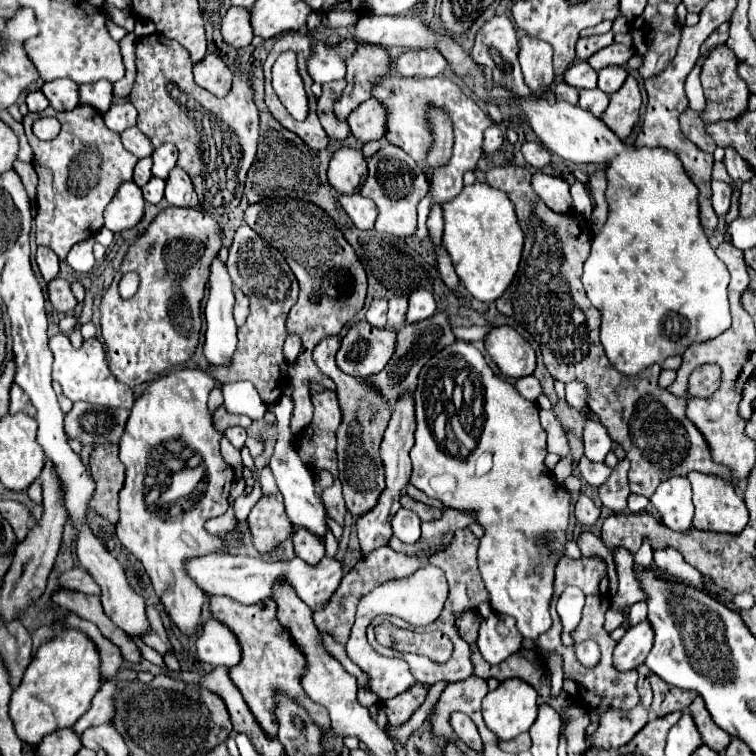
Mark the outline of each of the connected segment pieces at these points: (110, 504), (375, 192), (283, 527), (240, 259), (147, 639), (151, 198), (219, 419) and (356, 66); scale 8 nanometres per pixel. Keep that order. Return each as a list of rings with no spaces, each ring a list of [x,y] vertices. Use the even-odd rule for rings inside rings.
[[[106,443],[90,453],[90,471],[96,483],[92,509],[108,521],[118,521],[118,491],[124,483],[124,465],[118,459],[118,445]]]
[[[382,141],[382,149],[368,159],[368,169],[370,173],[364,185],[360,187],[360,195],[370,197],[380,211],[374,229],[380,233],[396,235],[396,237],[414,235],[416,205],[428,193],[428,181],[426,181],[424,171],[418,167],[418,163],[408,153],[404,153],[400,147],[388,141]]]
[[[280,493],[274,497],[260,497],[248,515],[254,547],[260,553],[268,553],[282,545],[292,533],[292,523],[286,519]]]
[[[248,225],[238,227],[226,265],[234,285],[250,299],[250,315],[244,327],[238,329],[238,349],[232,361],[228,365],[210,365],[210,375],[220,385],[250,381],[260,393],[262,401],[272,405],[284,393],[284,381],[288,379],[282,345],[286,339],[286,317],[298,297],[298,281],[280,251],[266,243]]]
[[[146,607],[146,617],[148,617],[148,623],[150,623],[150,629],[142,635],[142,641],[146,645],[150,645],[152,649],[156,649],[160,655],[164,655],[170,649],[170,641],[164,633],[162,617],[154,607]]]
[[[150,177],[150,181],[142,187],[142,193],[148,203],[154,203],[154,205],[160,203],[164,197],[164,181],[158,177]]]
[[[220,405],[220,407],[214,411],[212,419],[214,419],[214,425],[216,425],[216,429],[218,429],[220,433],[224,433],[224,429],[226,429],[226,427],[232,427],[232,425],[242,425],[242,427],[248,427],[248,425],[252,423],[248,417],[228,413],[228,411],[224,409],[224,405]]]
[[[360,45],[348,61],[346,89],[342,99],[336,103],[336,115],[346,119],[352,109],[372,97],[374,85],[390,75],[392,59],[390,53],[380,45]]]

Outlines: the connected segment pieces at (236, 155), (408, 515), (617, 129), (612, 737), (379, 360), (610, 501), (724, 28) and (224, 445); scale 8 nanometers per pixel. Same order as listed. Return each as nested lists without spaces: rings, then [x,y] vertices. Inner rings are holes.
[[[160,33],[140,37],[136,43],[136,83],[130,93],[130,103],[138,109],[138,127],[150,137],[154,147],[162,143],[174,143],[180,161],[178,167],[184,169],[196,187],[202,209],[214,215],[222,215],[226,207],[236,209],[242,197],[242,187],[246,173],[254,161],[258,143],[258,111],[254,105],[250,77],[238,75],[234,79],[228,97],[218,99],[204,87],[196,85],[192,75],[190,53],[178,43],[168,41]],[[190,111],[206,111],[216,123],[204,121],[208,131],[204,133],[190,117]]]
[[[400,509],[392,519],[392,531],[402,543],[416,543],[420,539],[420,519],[410,509]]]
[[[630,75],[624,85],[610,95],[610,105],[602,113],[602,121],[620,137],[626,139],[634,125],[638,123],[640,117],[640,105],[642,105],[642,95],[638,89],[638,81]]]
[[[638,703],[632,709],[610,709],[600,715],[600,727],[596,733],[590,735],[588,745],[594,749],[618,749],[620,745],[628,743],[644,725],[648,723],[648,711]]]
[[[368,321],[354,323],[342,339],[336,355],[338,367],[352,377],[372,377],[380,373],[396,351],[396,331],[372,327]]]
[[[620,445],[614,447],[614,453],[618,455],[618,465],[612,469],[610,479],[600,487],[600,499],[604,507],[612,509],[614,513],[622,513],[626,511],[628,499],[628,459]]]
[[[728,23],[720,25],[720,27],[704,41],[704,45],[702,45],[702,49],[700,49],[700,61],[704,61],[706,55],[708,55],[714,47],[718,47],[720,43],[726,43],[726,39],[728,39]]]
[[[223,437],[220,441],[220,451],[224,460],[233,468],[243,466],[240,451],[236,449],[226,437]]]

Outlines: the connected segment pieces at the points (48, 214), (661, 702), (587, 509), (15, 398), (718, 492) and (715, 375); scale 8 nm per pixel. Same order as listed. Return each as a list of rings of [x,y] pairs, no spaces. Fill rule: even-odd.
[[[78,105],[72,111],[56,113],[52,107],[40,113],[28,113],[22,121],[28,143],[34,151],[32,165],[38,173],[38,213],[36,213],[36,243],[50,247],[60,261],[66,259],[72,245],[94,237],[104,225],[104,209],[112,201],[120,183],[132,179],[136,155],[124,149],[120,135],[112,133],[104,117],[90,105]],[[42,117],[58,117],[62,131],[52,141],[40,141],[32,133],[32,123]]]
[[[650,673],[650,685],[654,691],[654,701],[652,701],[652,711],[658,717],[664,717],[668,713],[674,711],[684,711],[698,693],[686,691],[686,689],[678,689],[668,685],[666,681],[662,681],[660,677],[656,677],[654,673]]]
[[[580,493],[580,499],[576,501],[576,519],[584,525],[594,525],[600,517],[600,509],[594,505],[594,501],[586,495],[586,493]]]
[[[16,383],[12,385],[12,393],[14,393],[14,395],[12,395],[12,413],[14,413],[14,411],[24,411],[24,413],[28,413],[28,415],[34,415],[36,409],[30,405],[30,401],[28,401],[26,395],[24,395],[24,391],[22,391]]]
[[[690,473],[688,479],[690,479],[692,491],[694,491],[694,507],[696,507],[694,525],[696,525],[696,529],[738,535],[746,527],[748,509],[730,481],[716,477],[716,475],[704,475],[704,473]]]
[[[702,365],[698,369],[694,369],[694,373],[690,375],[690,395],[698,395],[698,397],[706,397],[710,395],[710,385],[718,385],[720,379],[720,369],[716,369],[716,365]]]

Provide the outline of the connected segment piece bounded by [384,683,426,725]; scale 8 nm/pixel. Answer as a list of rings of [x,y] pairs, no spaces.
[[[416,683],[412,689],[408,689],[408,693],[402,693],[400,697],[394,697],[388,703],[384,703],[388,723],[400,725],[400,723],[408,721],[410,715],[414,713],[414,709],[418,709],[422,705],[424,697],[426,697],[426,687]]]

